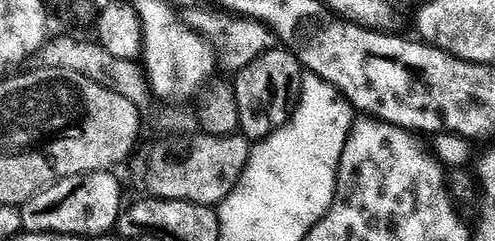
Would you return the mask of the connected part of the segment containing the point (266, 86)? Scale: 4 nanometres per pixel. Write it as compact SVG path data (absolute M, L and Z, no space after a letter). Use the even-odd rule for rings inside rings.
M291 50L267 52L256 60L244 63L242 67L239 77L233 81L243 122L241 132L248 140L258 142L272 136L291 120L293 109L303 91L305 69L299 63L296 53Z

